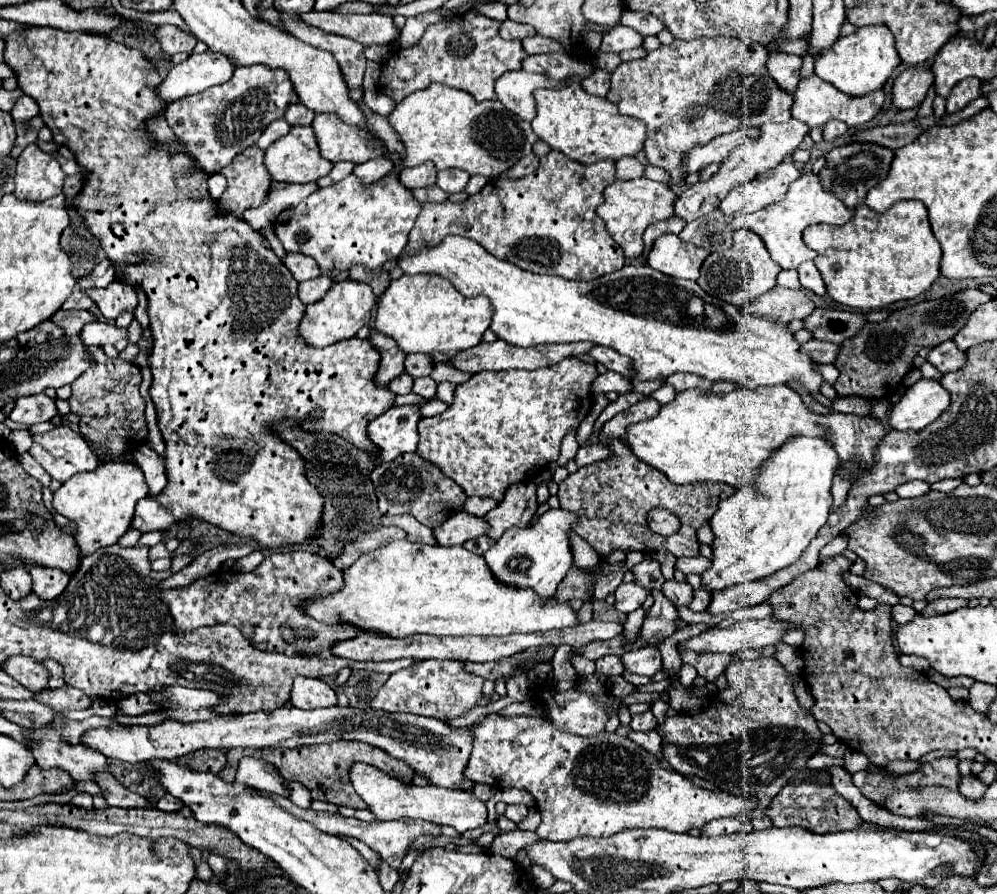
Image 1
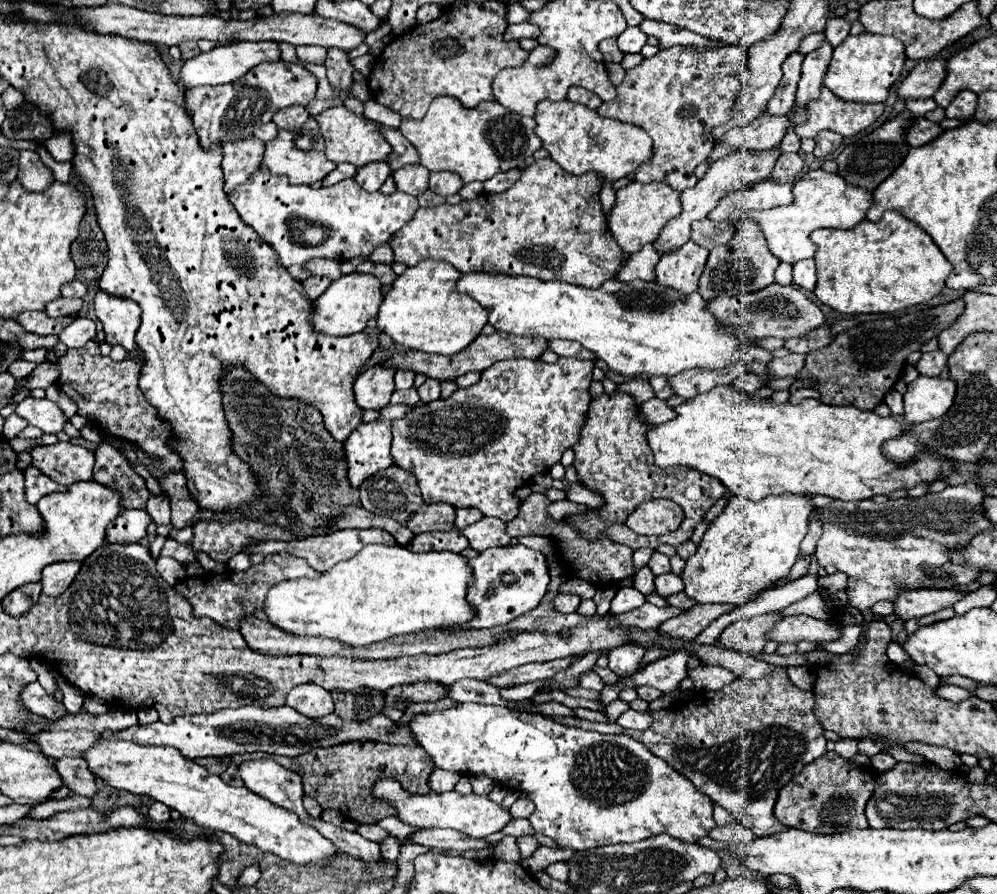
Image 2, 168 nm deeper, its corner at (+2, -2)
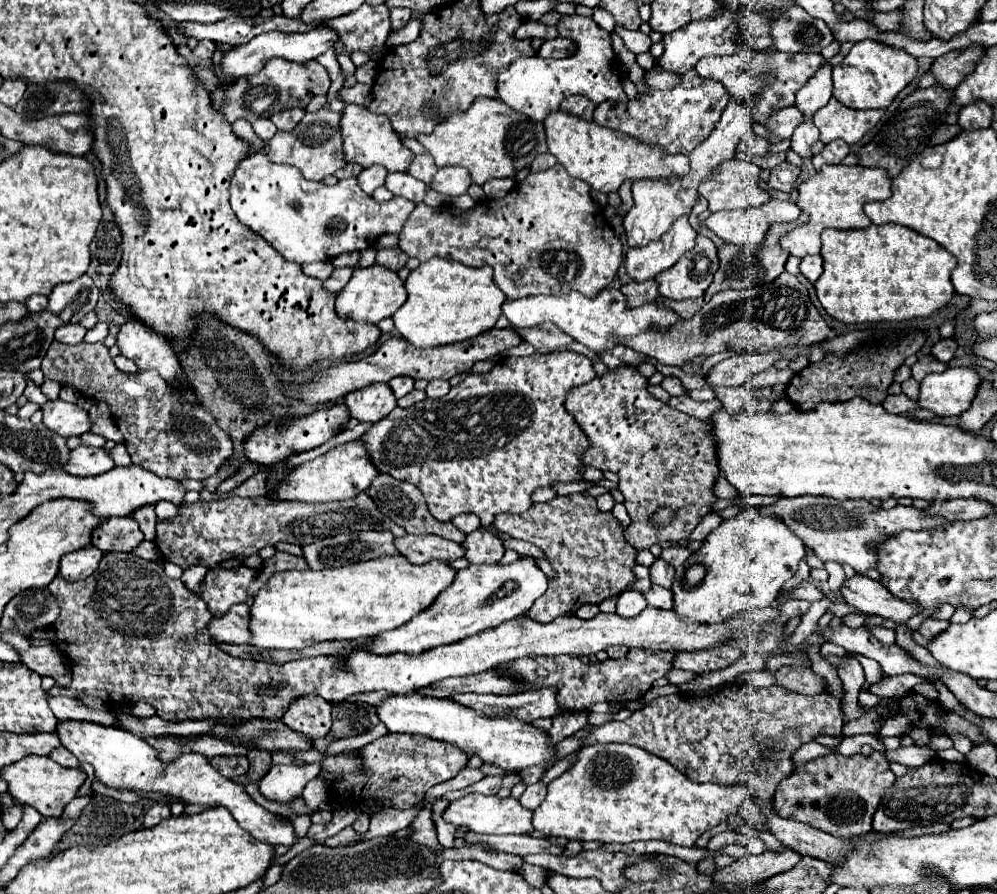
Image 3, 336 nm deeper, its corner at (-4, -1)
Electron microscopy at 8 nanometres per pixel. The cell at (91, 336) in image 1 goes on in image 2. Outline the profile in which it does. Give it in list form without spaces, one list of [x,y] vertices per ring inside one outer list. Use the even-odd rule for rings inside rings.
[[[81,316],[81,318],[73,320],[73,322],[59,334],[59,340],[61,340],[67,348],[79,348],[79,346],[87,344],[95,334],[97,334],[95,322]]]

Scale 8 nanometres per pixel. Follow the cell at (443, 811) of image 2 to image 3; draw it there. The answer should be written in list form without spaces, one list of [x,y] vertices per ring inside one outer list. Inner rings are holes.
[[[469,793],[461,799],[455,799],[449,803],[449,807],[441,813],[443,821],[455,825],[455,827],[467,827],[469,831],[483,833],[483,835],[507,835],[507,833],[529,833],[533,831],[531,825],[531,811],[523,809],[521,803],[513,797],[499,799],[497,795],[481,795],[481,793]]]

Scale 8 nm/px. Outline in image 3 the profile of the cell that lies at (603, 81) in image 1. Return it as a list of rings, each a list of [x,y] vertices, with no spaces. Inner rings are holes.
[[[573,95],[561,103],[561,111],[569,111],[583,119],[591,119],[595,107],[593,103],[589,103],[589,99],[585,99],[585,95]]]

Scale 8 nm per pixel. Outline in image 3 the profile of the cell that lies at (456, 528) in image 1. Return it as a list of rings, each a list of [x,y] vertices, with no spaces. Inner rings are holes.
[[[405,535],[401,539],[395,539],[395,547],[409,559],[409,563],[417,565],[431,559],[455,561],[457,557],[465,555],[465,547],[461,543],[441,539],[439,535]]]

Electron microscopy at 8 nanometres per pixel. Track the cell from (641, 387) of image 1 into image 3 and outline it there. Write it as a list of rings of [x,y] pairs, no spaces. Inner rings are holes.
[[[667,375],[667,377],[663,379],[661,387],[663,387],[669,395],[673,395],[673,397],[685,395],[685,389],[683,389],[683,385],[681,385],[681,379],[677,379],[677,377],[673,377],[673,375]]]

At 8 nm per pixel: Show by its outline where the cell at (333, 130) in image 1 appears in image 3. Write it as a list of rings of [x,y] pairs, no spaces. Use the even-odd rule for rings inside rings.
[[[345,105],[341,113],[341,133],[343,133],[343,151],[347,163],[357,163],[361,167],[383,165],[387,171],[407,171],[413,153],[401,143],[393,131],[387,115],[375,115],[361,105]]]

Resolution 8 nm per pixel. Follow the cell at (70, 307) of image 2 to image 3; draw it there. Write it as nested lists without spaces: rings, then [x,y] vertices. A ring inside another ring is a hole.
[[[33,295],[25,301],[25,307],[31,311],[31,313],[39,313],[39,311],[45,311],[47,307],[47,297],[39,297],[39,295]]]

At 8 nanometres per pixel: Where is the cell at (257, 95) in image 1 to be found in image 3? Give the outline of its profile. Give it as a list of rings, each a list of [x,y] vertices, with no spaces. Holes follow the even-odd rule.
[[[271,59],[265,63],[265,67],[255,73],[255,75],[247,75],[247,77],[239,77],[235,79],[231,85],[227,87],[215,87],[211,91],[211,103],[217,111],[223,113],[227,123],[235,123],[237,119],[259,119],[259,117],[271,117],[277,111],[283,109],[295,109],[295,107],[307,107],[309,99],[313,95],[323,95],[329,91],[329,75],[325,71],[323,65],[319,65],[317,61],[311,63],[293,63],[293,61],[285,61],[285,59]]]

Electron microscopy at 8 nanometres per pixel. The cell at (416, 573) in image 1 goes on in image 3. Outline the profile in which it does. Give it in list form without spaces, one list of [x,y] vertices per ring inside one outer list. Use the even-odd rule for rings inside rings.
[[[401,553],[383,555],[381,559],[369,559],[337,569],[323,571],[281,571],[271,575],[271,579],[261,587],[251,607],[251,623],[253,631],[251,645],[265,649],[305,649],[319,641],[333,639],[371,639],[379,633],[393,631],[415,615],[425,611],[455,579],[457,571],[445,561],[433,561],[423,565],[411,565]]]

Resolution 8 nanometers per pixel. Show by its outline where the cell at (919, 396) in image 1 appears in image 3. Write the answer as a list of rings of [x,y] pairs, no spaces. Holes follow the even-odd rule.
[[[949,367],[949,369],[943,371],[943,373],[929,373],[929,375],[921,381],[917,405],[919,405],[921,409],[933,411],[937,417],[961,415],[961,413],[969,407],[971,399],[975,397],[979,383],[981,383],[981,377],[979,377],[973,369],[969,369],[969,367]]]

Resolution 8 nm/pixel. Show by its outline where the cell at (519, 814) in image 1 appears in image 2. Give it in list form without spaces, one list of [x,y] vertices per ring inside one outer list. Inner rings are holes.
[[[519,798],[513,802],[509,812],[513,818],[529,818],[533,812],[533,802],[529,798]]]

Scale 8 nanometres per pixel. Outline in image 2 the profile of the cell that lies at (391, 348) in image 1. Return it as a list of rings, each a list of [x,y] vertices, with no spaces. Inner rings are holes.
[[[379,364],[371,366],[367,372],[363,372],[355,384],[355,402],[363,410],[381,410],[389,404],[393,394],[393,368],[379,368]]]

